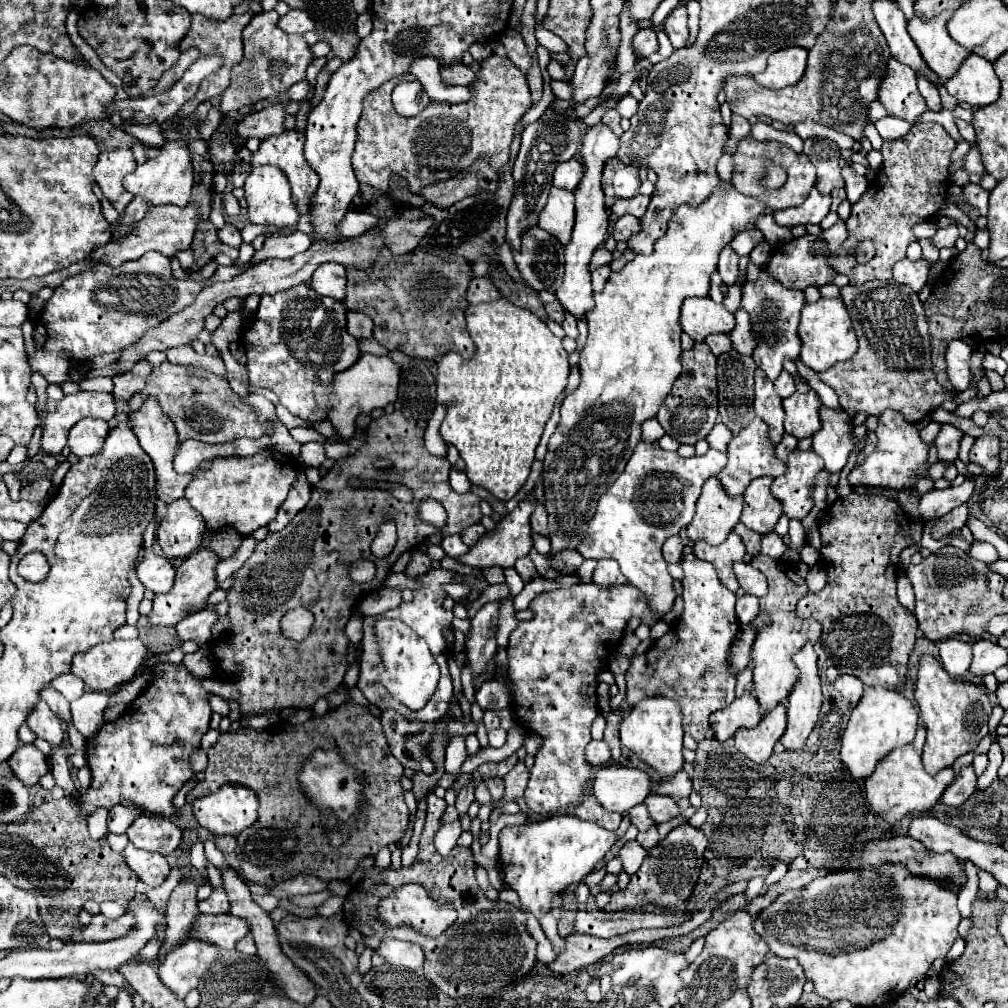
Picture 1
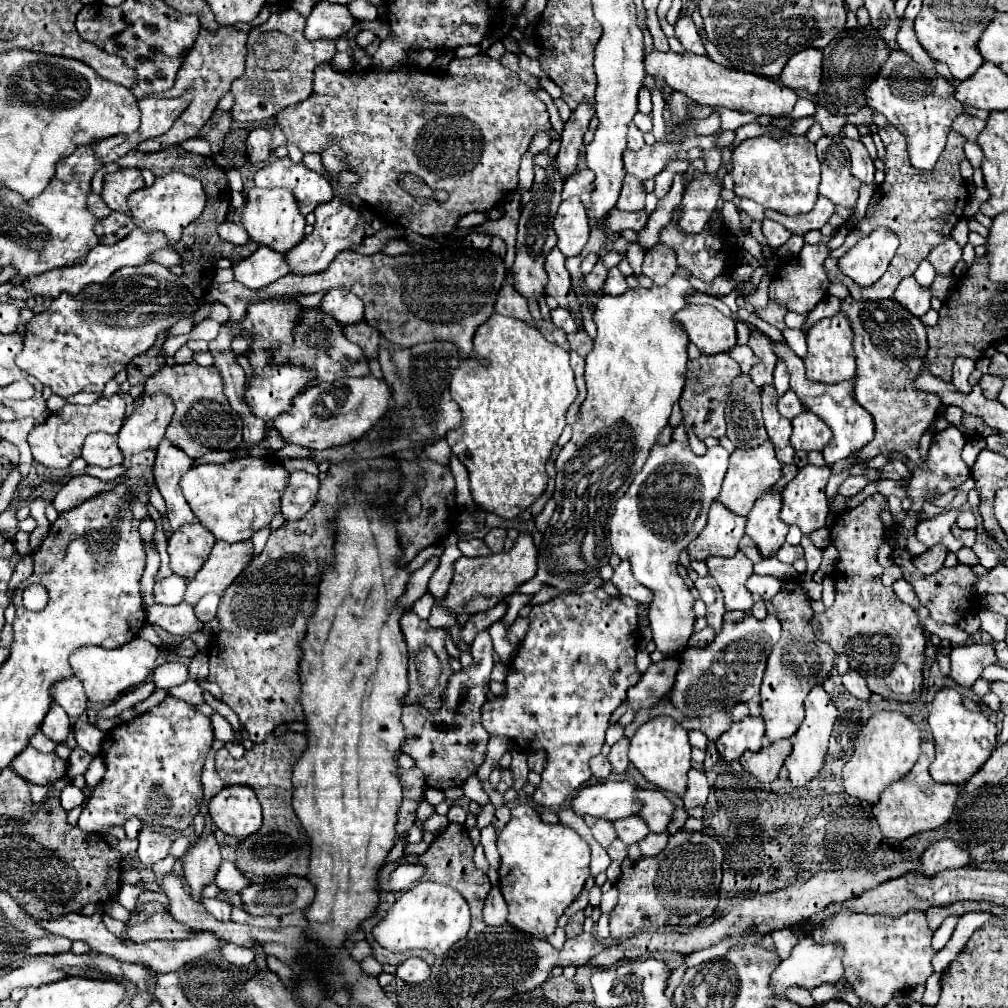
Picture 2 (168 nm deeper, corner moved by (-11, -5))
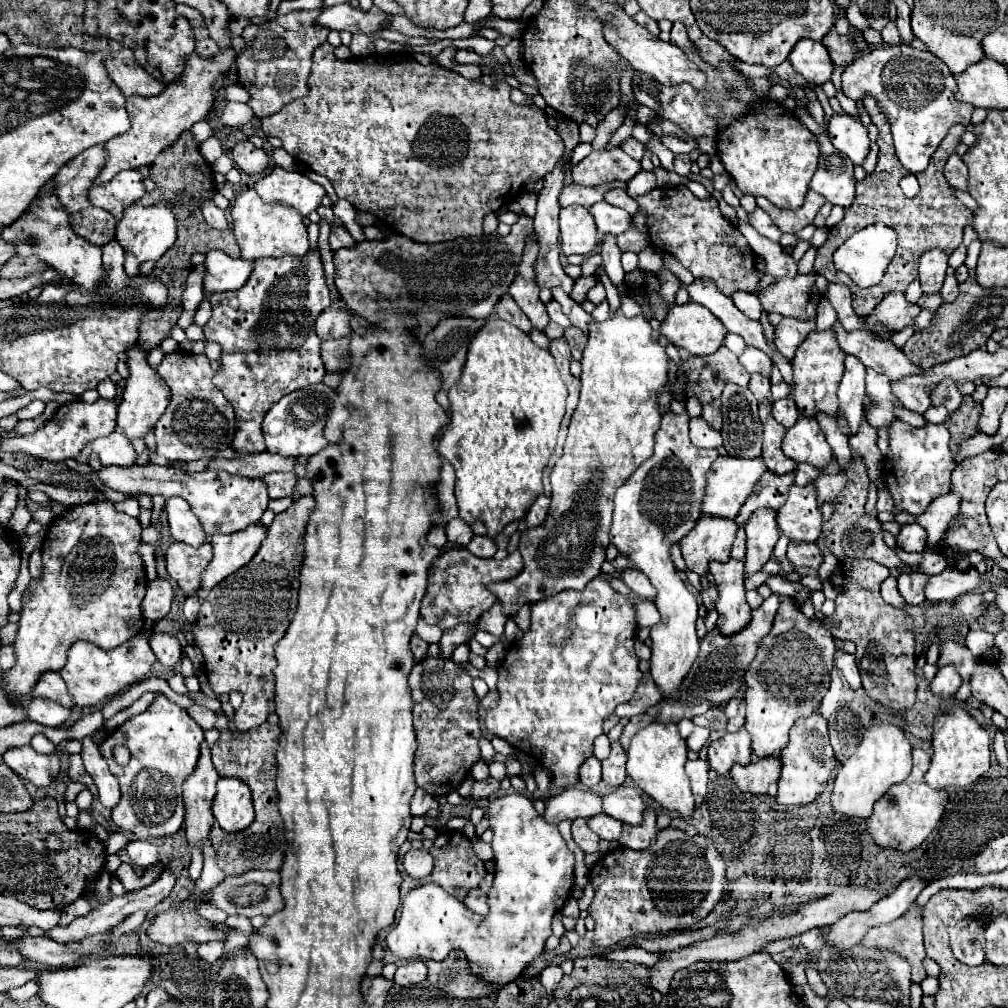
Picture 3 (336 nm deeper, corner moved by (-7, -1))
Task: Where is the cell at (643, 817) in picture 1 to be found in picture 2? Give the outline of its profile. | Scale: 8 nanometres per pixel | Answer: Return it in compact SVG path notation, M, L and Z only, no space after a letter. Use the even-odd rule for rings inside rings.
M628 816L628 818L622 818L622 820L616 820L614 822L614 828L616 828L616 836L626 844L636 844L640 842L644 836L648 836L648 826L644 826L644 822L638 818L638 816Z

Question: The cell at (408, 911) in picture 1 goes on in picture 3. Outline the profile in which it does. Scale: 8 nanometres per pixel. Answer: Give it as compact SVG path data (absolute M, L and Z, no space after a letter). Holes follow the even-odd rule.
M514 792L502 798L496 798L488 806L490 830L494 832L492 850L494 850L494 881L487 893L490 912L487 916L478 916L470 912L456 896L448 894L438 884L422 884L408 892L402 900L400 918L386 936L386 946L396 958L432 958L444 960L444 954L452 949L460 949L472 964L480 964L480 970L474 970L480 978L492 984L506 984L520 978L522 970L544 952L546 938L552 934L550 922L556 912L562 910L566 900L572 894L574 886L574 854L568 850L562 834L556 824L548 824L534 808L532 800L524 794Z

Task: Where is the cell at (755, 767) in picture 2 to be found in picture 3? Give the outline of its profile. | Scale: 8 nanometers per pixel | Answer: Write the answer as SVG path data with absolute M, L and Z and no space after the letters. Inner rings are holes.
M766 756L764 760L754 760L746 766L736 764L732 768L732 778L744 792L766 794L768 786L780 778L780 758Z

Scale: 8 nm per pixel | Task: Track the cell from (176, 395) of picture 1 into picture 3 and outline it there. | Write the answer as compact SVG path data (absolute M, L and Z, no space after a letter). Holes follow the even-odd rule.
M174 352L164 356L160 364L160 378L170 386L172 400L168 404L166 414L154 428L156 436L156 452L168 460L200 460L212 456L218 450L224 450L232 444L236 432L236 418L234 408L224 398L224 394L212 384L214 370L206 354L184 354Z

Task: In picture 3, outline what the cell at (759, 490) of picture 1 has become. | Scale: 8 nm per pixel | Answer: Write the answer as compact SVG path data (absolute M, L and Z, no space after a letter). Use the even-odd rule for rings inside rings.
M760 508L760 512L754 512L748 520L746 528L746 576L758 572L768 558L772 558L772 550L780 538L780 528L776 528L776 512L772 508Z

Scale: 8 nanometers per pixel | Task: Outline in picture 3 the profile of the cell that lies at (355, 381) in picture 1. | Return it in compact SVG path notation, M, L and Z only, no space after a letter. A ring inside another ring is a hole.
M324 382L300 388L296 392L290 392L288 396L282 396L266 414L262 432L266 438L266 450L276 452L282 456L312 456L328 446L328 440L324 440L324 424L332 406L334 388L326 386Z

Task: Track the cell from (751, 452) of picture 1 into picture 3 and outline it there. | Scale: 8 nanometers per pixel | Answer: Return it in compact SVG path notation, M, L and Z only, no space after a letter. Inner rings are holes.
M718 456L712 468L706 474L708 486L706 496L702 502L702 514L710 516L722 516L722 518L734 518L738 510L742 508L744 500L752 494L752 488L756 486L756 480L766 472L762 458L734 458L734 456Z

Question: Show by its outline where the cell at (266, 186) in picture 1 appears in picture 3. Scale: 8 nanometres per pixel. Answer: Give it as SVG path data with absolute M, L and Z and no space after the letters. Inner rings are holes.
M254 188L246 190L244 194L236 198L234 206L230 208L230 216L232 216L232 232L242 250L242 258L256 260L256 258L266 258L266 256L274 258L274 256L284 256L284 254L304 256L310 248L306 226L302 222L300 212L284 204L268 204L260 200Z

